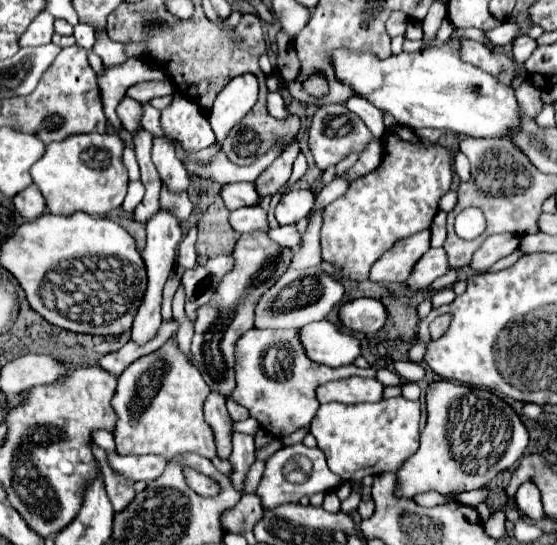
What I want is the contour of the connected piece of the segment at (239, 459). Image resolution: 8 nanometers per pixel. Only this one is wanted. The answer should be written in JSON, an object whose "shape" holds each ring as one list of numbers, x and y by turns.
{"shape":[[232,432,232,456,228,458,232,462,234,474,230,476,234,486,242,492,242,482,244,476,248,472,248,468,254,464,254,436,250,434,240,434,240,432]]}

